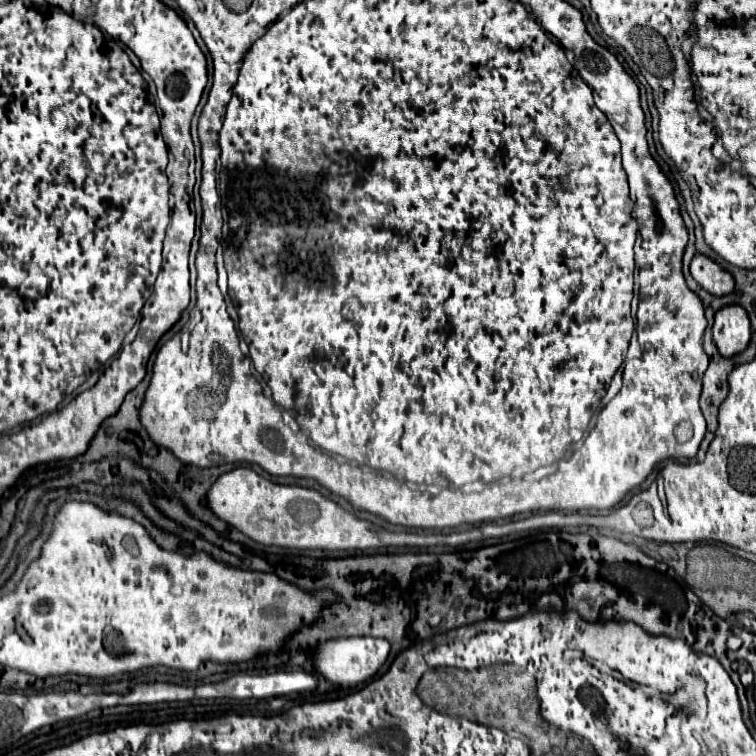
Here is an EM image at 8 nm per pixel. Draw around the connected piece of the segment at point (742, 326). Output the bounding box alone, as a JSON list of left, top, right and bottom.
[712,305,750,357]

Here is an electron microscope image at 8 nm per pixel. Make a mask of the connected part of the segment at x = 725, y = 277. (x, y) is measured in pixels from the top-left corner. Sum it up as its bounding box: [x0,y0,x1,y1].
[690,253,734,297]

